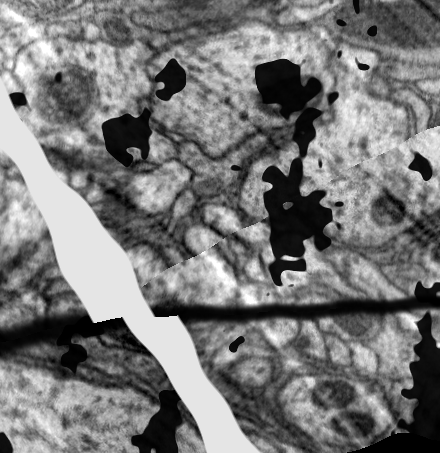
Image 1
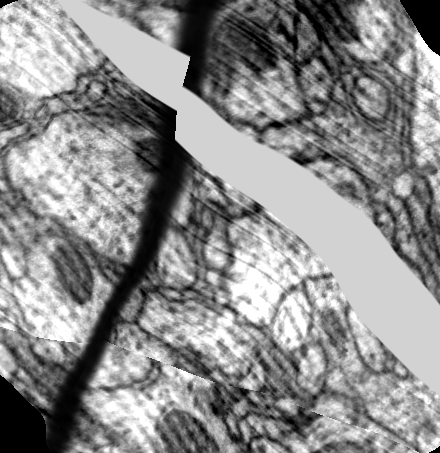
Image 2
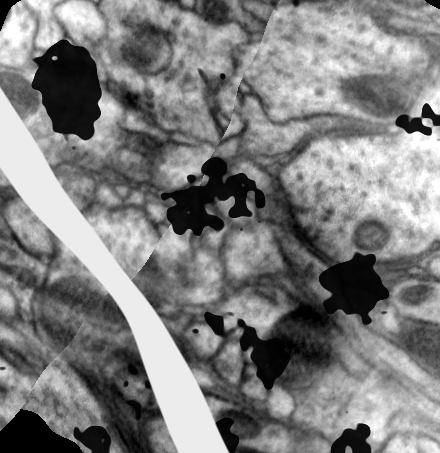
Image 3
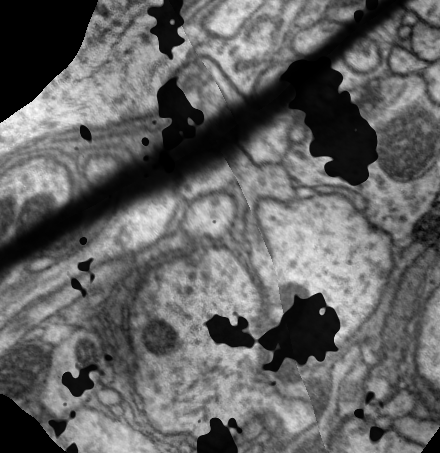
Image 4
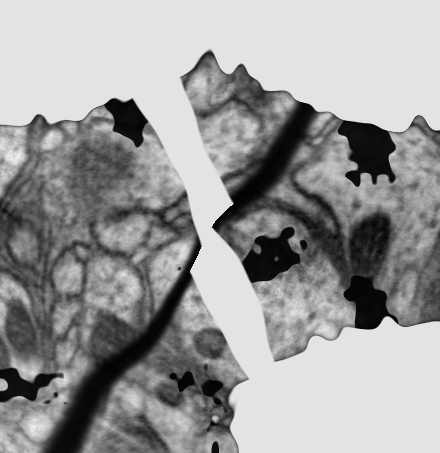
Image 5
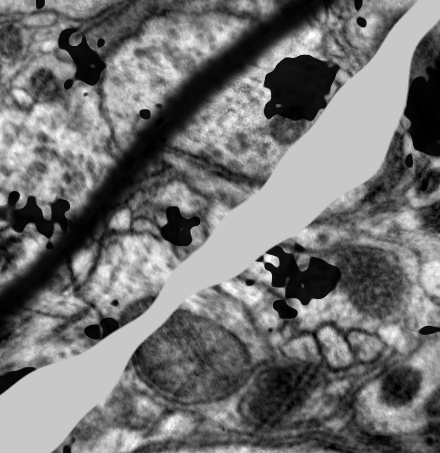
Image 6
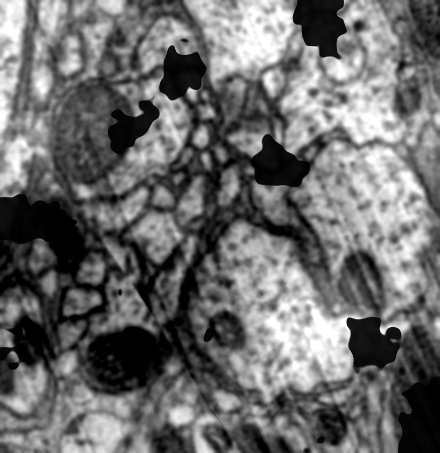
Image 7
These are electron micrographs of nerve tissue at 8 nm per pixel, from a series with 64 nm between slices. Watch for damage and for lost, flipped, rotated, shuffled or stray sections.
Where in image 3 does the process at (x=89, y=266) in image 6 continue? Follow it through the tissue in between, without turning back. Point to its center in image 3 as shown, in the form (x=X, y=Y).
(x=105, y=194)

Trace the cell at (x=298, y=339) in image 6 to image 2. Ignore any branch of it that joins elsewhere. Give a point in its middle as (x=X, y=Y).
(x=314, y=80)

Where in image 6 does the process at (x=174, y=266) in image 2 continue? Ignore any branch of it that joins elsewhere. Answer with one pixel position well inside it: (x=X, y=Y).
(x=180, y=195)

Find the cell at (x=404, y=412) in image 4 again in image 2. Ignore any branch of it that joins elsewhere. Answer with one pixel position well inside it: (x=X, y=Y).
(x=0, y=364)

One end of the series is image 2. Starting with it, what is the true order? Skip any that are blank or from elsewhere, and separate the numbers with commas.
2, 5, 4, 1, 3, 7, 6

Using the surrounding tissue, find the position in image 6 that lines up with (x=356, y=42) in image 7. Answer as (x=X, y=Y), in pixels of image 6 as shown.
(x=23, y=167)

